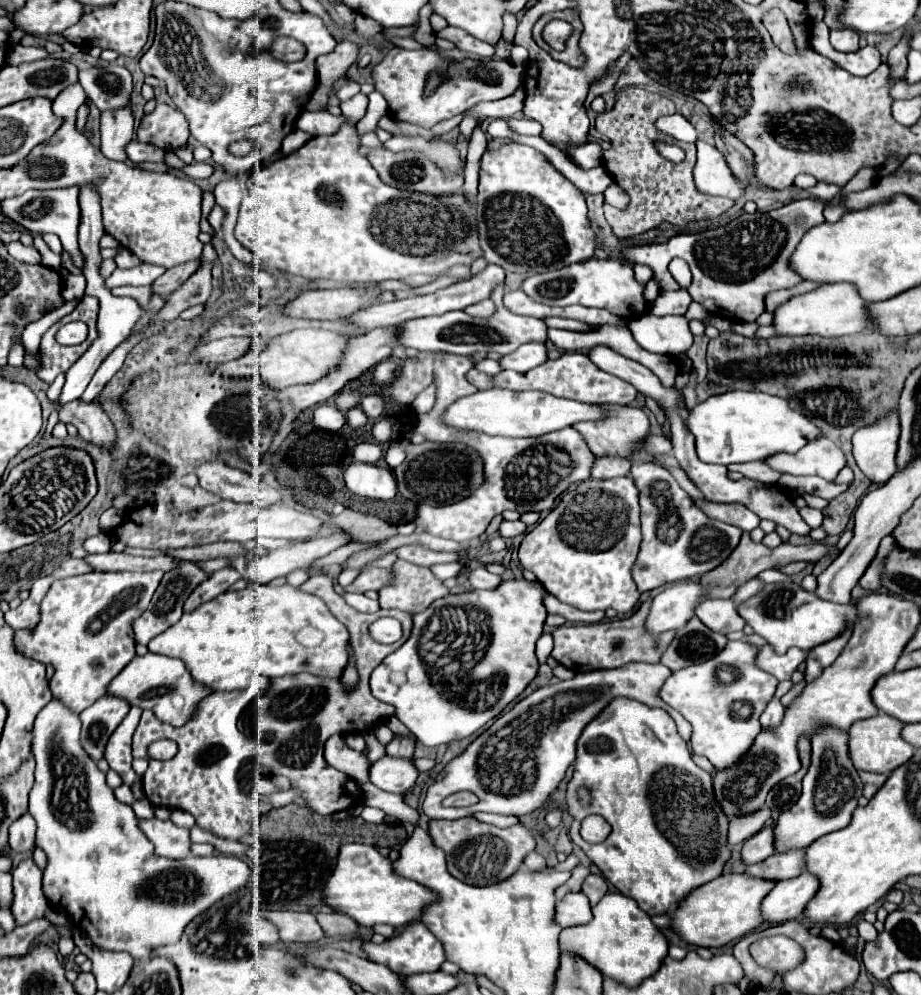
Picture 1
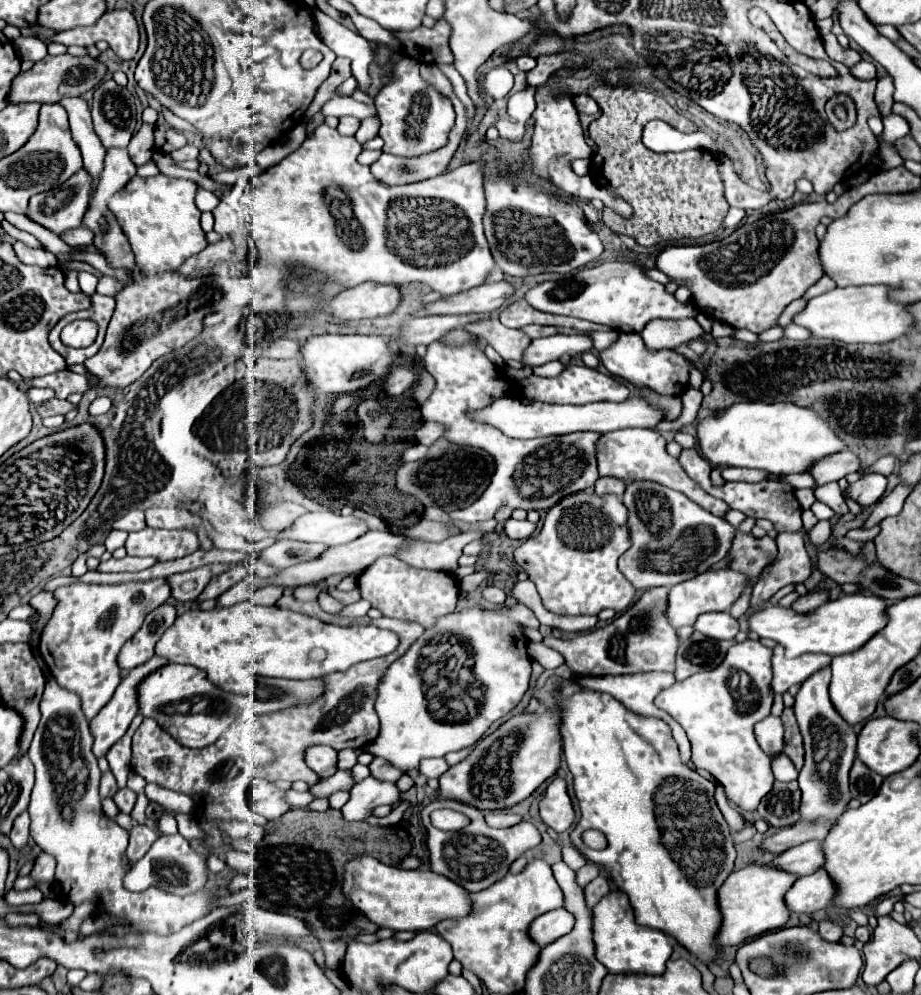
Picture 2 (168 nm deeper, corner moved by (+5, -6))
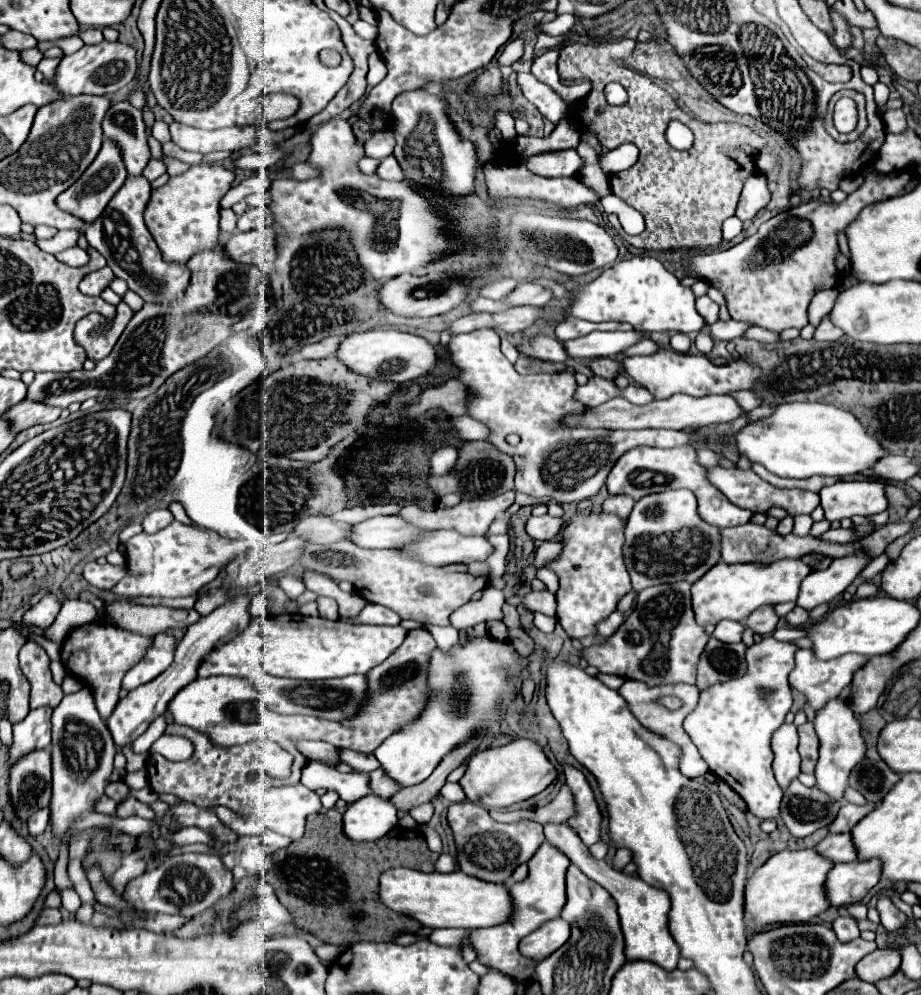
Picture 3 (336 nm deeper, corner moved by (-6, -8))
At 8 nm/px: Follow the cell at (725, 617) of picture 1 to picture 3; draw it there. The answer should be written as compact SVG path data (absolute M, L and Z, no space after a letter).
M720 620L716 624L716 630L714 630L714 638L718 638L720 642L726 642L726 644L732 644L732 642L740 642L742 640L742 624L740 622L732 622L732 620Z

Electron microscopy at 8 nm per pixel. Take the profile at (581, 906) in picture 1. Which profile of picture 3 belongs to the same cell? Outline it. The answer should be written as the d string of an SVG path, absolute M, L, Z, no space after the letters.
M552 918L548 922L544 922L540 928L536 928L532 934L528 934L526 938L522 938L520 942L520 952L528 958L534 960L544 960L546 956L550 956L554 950L558 950L570 934L570 926L566 920Z

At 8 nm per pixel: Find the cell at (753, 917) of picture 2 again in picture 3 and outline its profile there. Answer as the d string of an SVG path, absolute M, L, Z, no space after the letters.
M814 848L798 852L778 852L754 870L744 890L744 914L750 932L762 932L772 924L804 924L828 908L824 880L834 864L816 854Z

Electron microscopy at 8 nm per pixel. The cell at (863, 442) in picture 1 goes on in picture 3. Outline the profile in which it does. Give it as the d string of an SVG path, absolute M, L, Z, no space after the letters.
M851 480L838 481L832 486L826 486L820 490L820 506L826 512L826 520L842 520L850 518L854 514L870 516L884 512L888 508L888 496L884 494L884 482L882 480Z

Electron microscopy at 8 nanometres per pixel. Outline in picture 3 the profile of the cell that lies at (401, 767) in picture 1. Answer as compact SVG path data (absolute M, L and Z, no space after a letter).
M368 794L350 804L344 812L344 832L356 842L378 840L398 824L396 812L398 810L392 806L392 800Z

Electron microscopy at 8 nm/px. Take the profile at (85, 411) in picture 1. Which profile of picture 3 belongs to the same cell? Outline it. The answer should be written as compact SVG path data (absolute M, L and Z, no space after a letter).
M20 402L8 412L8 420L16 426L16 430L26 430L34 424L44 424L44 422L54 422L60 416L62 408L52 408L44 406L42 402Z

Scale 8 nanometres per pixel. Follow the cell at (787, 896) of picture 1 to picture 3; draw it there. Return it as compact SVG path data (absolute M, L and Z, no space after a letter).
M848 862L848 864L834 864L828 872L824 890L830 906L840 908L854 902L860 902L870 888L874 888L880 880L880 862Z

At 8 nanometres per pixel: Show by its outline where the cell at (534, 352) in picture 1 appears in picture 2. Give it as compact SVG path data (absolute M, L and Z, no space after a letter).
M573 332L573 334L555 334L547 338L533 340L525 350L525 366L541 366L551 360L559 360L563 354L577 356L587 350L593 350L593 340L587 334Z

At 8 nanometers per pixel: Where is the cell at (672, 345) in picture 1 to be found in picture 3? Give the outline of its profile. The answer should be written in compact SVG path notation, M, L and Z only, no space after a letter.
M736 320L714 322L714 324L708 326L708 332L710 332L710 336L716 338L716 340L734 340L734 338L740 338L748 326L750 326L750 324L746 324L746 322L736 322Z

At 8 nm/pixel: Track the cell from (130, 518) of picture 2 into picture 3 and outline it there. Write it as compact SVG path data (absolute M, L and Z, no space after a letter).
M154 510L144 518L142 528L144 528L144 532L158 532L164 526L168 526L172 520L174 520L174 516L170 510Z

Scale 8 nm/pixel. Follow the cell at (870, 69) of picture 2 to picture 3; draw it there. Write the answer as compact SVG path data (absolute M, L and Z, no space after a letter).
M876 82L876 84L874 84L874 94L876 94L876 104L878 104L878 110L882 112L882 110L884 110L884 106L886 106L886 102L888 102L890 88L888 88L886 84L882 84L882 82Z

